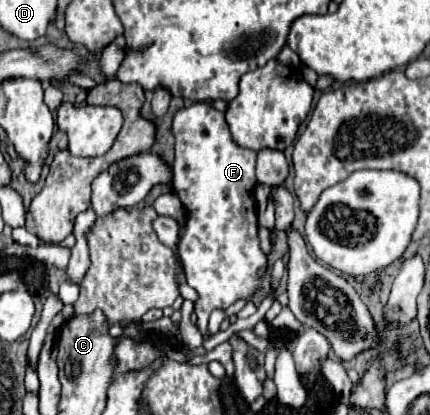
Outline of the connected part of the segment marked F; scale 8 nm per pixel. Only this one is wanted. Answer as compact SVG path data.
M193 103L177 111L173 133L173 191L187 213L179 257L185 267L187 283L199 295L195 301L197 327L205 337L211 311L227 309L237 299L249 299L263 287L259 271L267 269L269 263L257 237L257 211L253 199L257 153L241 149L233 141L225 115L209 103Z

